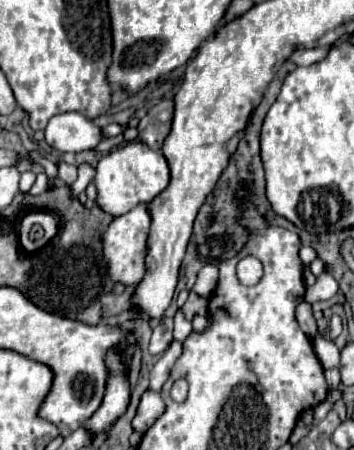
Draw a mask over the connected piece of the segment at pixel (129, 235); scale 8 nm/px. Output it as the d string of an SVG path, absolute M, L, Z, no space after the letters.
M137 204L133 210L129 210L123 216L117 216L107 232L103 234L103 254L109 262L109 272L115 282L121 282L125 286L139 284L145 276L145 256L147 256L147 242L149 242L149 224L151 224L151 212L149 204Z

